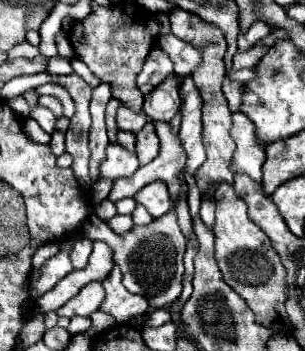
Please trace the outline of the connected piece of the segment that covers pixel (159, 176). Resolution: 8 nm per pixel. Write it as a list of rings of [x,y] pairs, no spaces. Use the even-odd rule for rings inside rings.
[[[153,122],[157,136],[161,140],[161,150],[159,156],[145,164],[139,166],[137,172],[133,176],[129,176],[129,180],[115,180],[113,190],[109,194],[109,200],[117,202],[123,198],[133,196],[137,190],[141,190],[145,184],[161,180],[167,184],[171,200],[175,202],[179,196],[179,188],[181,188],[181,180],[179,180],[179,172],[185,170],[185,150],[179,142],[179,138],[171,132],[169,124],[163,122]]]

